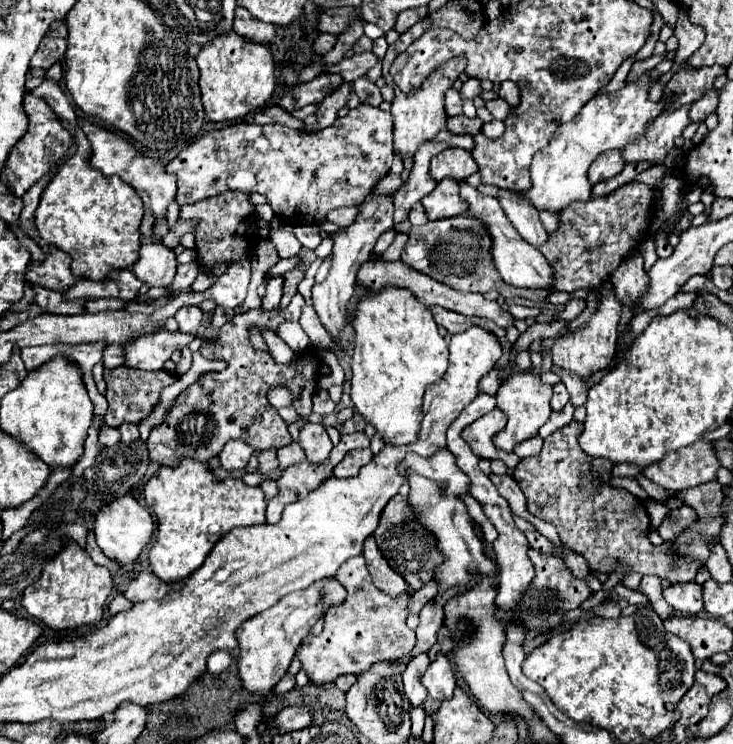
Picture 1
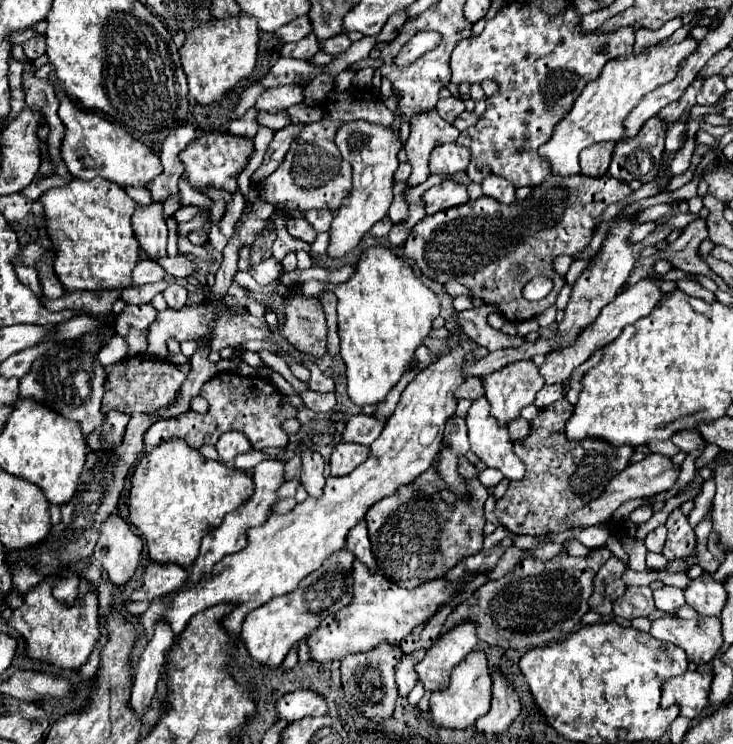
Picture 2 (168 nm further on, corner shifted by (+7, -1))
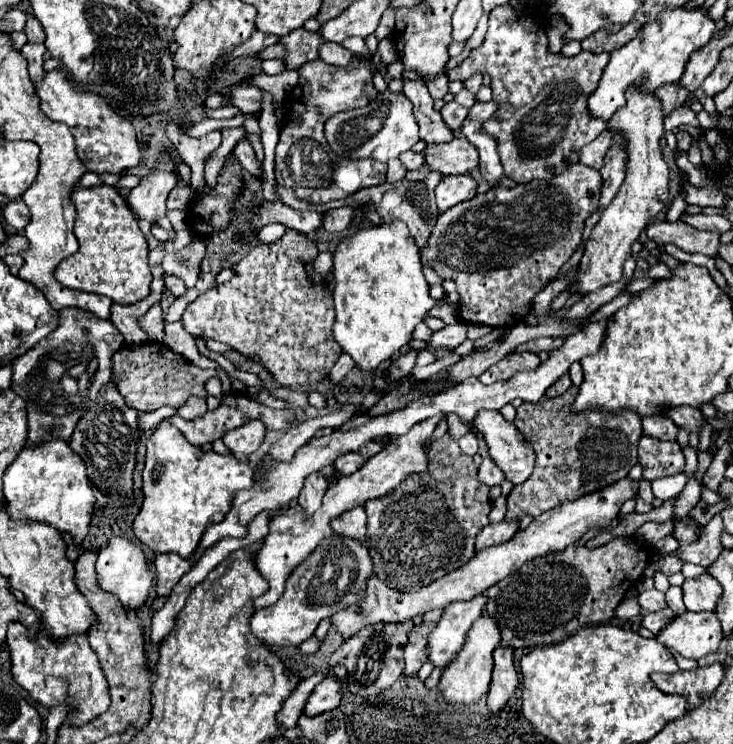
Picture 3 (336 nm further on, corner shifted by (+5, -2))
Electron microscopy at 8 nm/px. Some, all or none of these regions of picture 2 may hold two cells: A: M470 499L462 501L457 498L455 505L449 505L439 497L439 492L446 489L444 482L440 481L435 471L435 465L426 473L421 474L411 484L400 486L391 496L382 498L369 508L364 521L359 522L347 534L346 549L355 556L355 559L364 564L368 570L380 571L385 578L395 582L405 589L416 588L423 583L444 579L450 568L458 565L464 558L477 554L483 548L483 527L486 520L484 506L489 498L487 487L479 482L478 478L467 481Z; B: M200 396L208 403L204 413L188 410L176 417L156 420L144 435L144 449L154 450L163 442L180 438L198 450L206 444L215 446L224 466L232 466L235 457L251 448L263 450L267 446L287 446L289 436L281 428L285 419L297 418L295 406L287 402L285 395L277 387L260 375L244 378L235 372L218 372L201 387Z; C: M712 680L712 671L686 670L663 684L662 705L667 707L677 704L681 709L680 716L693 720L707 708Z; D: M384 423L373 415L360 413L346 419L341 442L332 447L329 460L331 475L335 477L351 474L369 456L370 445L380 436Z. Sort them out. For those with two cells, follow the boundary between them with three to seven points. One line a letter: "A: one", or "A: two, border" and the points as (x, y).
A: two, border (364, 521), (370, 546), (378, 570)
B: two, border (215, 445), (224, 433), (235, 430), (239, 431), (252, 447)
C: one
D: two, border (341, 441), (361, 443), (369, 446)

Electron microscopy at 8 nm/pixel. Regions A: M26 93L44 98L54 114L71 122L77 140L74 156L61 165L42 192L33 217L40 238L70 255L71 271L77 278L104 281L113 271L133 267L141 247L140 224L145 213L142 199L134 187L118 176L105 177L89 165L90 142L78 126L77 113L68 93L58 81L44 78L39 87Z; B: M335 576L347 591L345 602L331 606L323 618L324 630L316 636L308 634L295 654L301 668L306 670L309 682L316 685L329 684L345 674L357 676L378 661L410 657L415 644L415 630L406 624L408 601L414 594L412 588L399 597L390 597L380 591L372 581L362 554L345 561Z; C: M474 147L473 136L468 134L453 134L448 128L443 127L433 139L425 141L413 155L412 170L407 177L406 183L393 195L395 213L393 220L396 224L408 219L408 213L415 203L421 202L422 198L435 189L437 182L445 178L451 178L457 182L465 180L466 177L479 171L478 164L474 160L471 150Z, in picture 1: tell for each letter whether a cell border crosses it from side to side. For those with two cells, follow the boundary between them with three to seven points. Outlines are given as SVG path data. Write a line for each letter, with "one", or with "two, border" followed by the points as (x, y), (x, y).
A: one
B: one
C: two, border (470, 151), (458, 146), (441, 150), (429, 164), (429, 174), (436, 182)

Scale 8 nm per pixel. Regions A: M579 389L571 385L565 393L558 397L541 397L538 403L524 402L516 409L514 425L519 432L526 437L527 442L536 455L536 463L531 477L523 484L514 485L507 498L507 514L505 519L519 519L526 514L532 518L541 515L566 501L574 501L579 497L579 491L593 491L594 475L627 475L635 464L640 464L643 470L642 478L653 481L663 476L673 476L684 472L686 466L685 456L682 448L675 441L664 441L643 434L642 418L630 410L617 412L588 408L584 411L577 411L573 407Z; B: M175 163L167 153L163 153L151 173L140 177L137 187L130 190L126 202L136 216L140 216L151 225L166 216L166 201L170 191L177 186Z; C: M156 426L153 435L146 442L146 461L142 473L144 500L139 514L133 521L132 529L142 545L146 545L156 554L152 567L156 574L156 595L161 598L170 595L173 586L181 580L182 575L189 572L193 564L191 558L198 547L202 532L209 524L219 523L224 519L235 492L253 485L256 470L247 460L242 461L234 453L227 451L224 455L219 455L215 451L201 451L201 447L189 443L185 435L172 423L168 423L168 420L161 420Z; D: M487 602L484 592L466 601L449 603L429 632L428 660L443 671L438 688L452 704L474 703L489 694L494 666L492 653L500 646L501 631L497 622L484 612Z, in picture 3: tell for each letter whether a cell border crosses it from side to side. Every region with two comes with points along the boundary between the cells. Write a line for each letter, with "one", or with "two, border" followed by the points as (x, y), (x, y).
A: two, border (642, 433), (637, 441), (638, 463)
B: one
C: two, border (156, 554), (159, 552), (176, 552), (182, 557), (190, 559)
D: two, border (483, 611), (470, 625), (464, 641), (442, 670)

